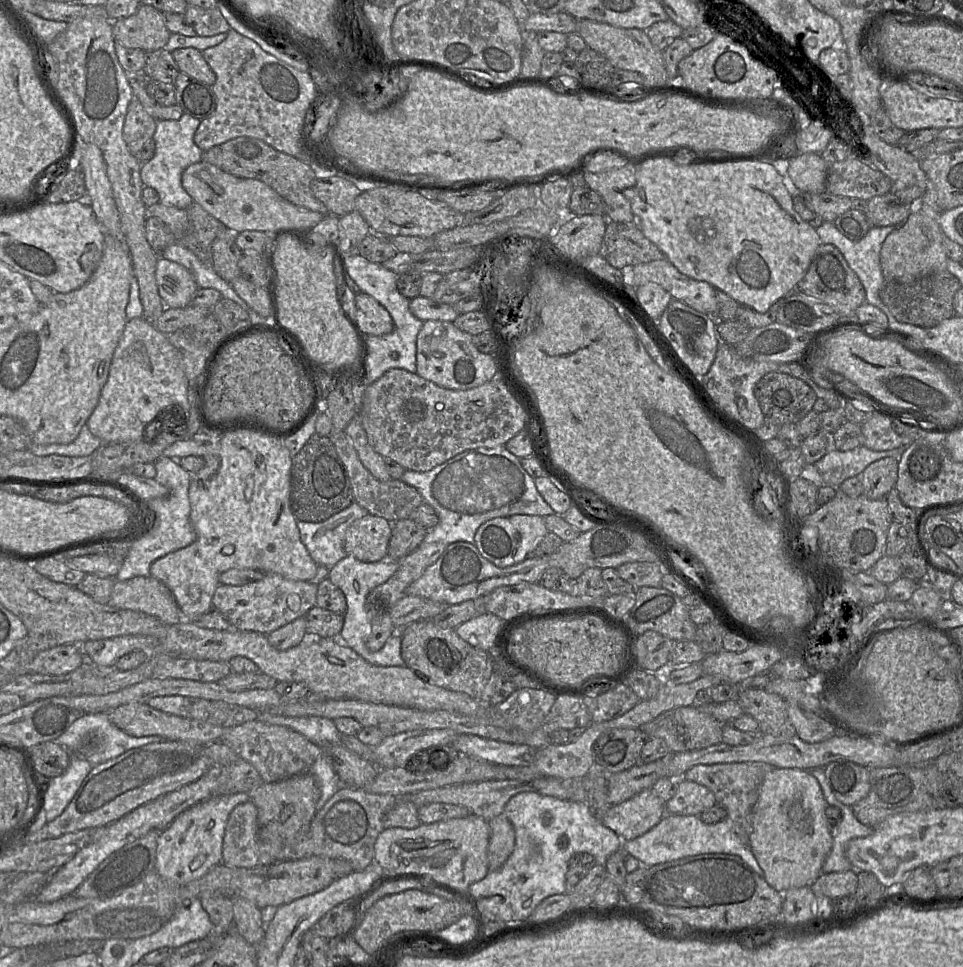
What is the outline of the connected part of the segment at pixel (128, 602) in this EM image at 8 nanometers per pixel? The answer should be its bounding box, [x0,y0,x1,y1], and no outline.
[108,576,183,625]

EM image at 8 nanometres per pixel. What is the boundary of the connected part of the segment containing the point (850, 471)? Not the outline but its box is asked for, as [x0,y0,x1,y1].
[802,446,902,488]

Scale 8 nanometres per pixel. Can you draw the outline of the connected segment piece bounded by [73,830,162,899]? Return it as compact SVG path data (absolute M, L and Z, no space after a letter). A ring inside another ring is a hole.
M153 830L107 857L73 893L80 898L106 899L118 896L137 885L147 874L156 870L158 839L162 830Z

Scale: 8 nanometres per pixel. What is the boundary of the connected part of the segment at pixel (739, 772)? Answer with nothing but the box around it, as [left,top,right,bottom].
[682,762,777,846]

